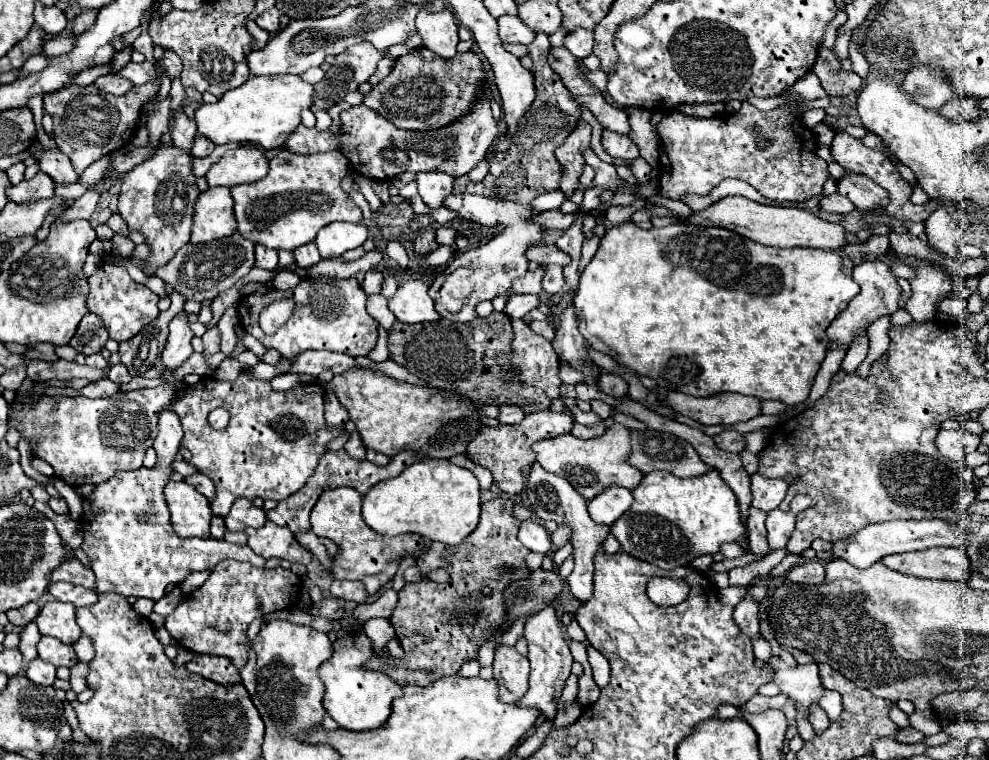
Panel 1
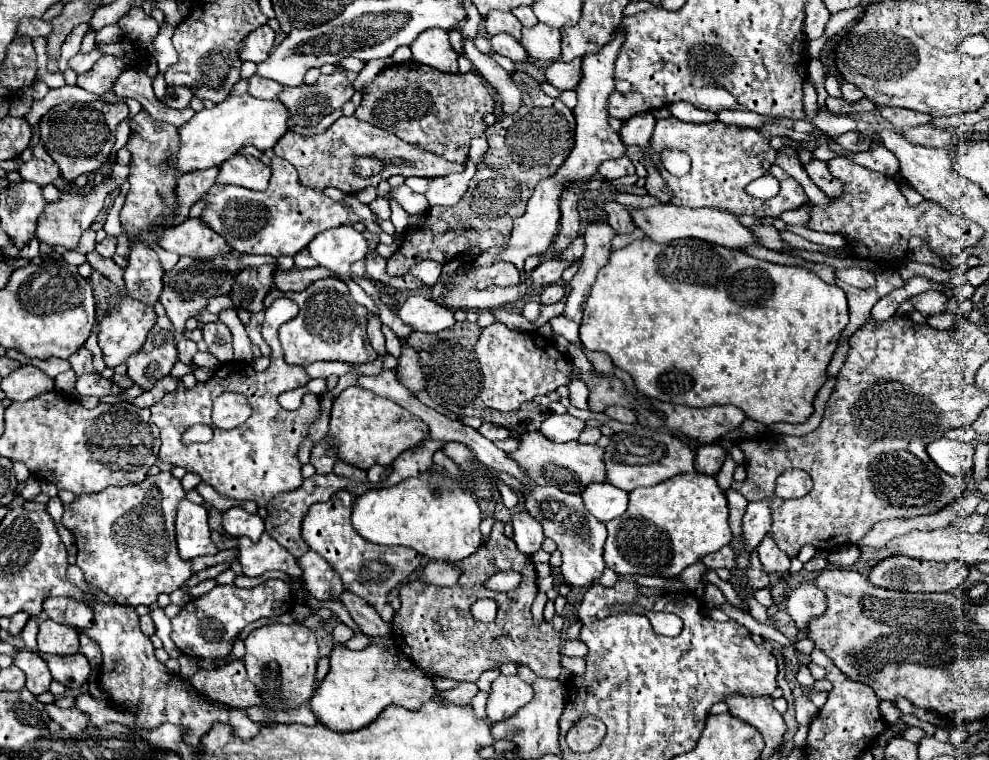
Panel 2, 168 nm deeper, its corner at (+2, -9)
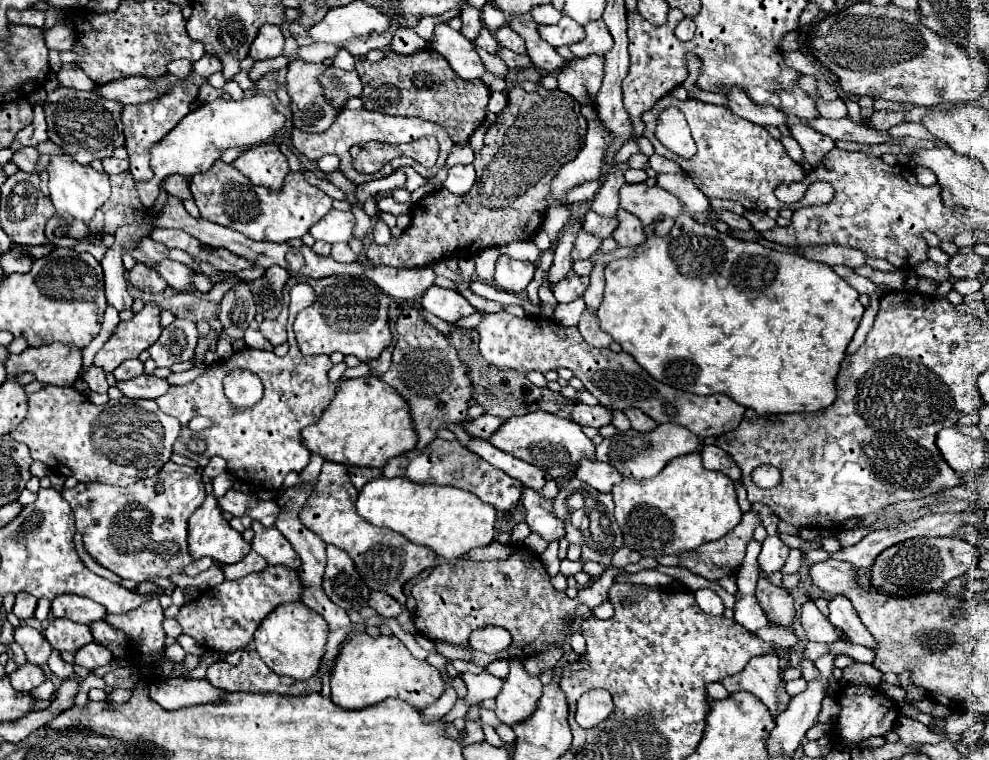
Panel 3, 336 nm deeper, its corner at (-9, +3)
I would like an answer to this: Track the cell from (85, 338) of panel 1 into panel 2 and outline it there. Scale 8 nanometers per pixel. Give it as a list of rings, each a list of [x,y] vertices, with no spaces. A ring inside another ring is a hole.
[[[81,346],[73,356],[69,356],[69,362],[71,362],[71,368],[75,370],[77,376],[87,374],[87,372],[95,372],[93,364],[91,364],[91,352],[85,346]]]

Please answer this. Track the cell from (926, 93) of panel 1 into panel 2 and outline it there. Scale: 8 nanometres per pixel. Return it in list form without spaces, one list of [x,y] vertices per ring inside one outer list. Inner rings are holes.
[[[881,108],[881,116],[883,116],[883,120],[891,122],[895,128],[901,128],[901,130],[907,130],[907,128],[919,126],[919,124],[929,124],[933,120],[931,114],[913,112],[907,108]]]

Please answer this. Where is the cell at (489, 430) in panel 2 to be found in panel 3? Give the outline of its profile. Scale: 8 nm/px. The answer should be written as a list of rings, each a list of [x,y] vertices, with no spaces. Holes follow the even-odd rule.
[[[482,414],[480,418],[474,418],[474,420],[466,420],[462,426],[466,430],[466,434],[470,436],[476,436],[476,438],[484,438],[488,440],[488,436],[492,436],[498,426],[502,424],[504,420],[498,418],[498,416],[490,416],[490,414]]]

